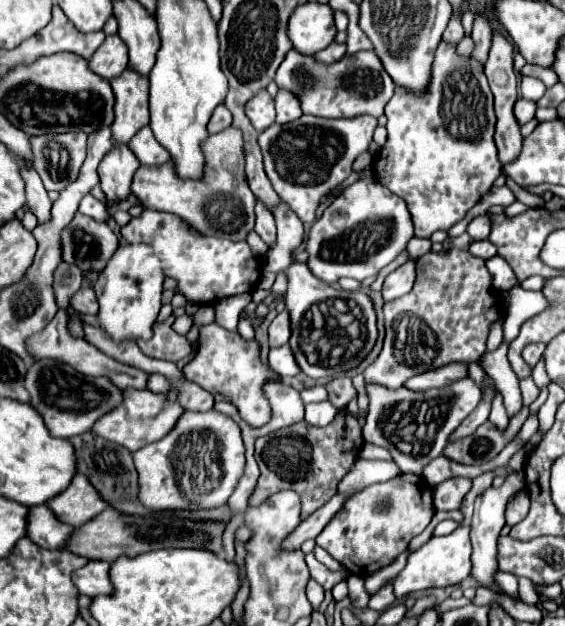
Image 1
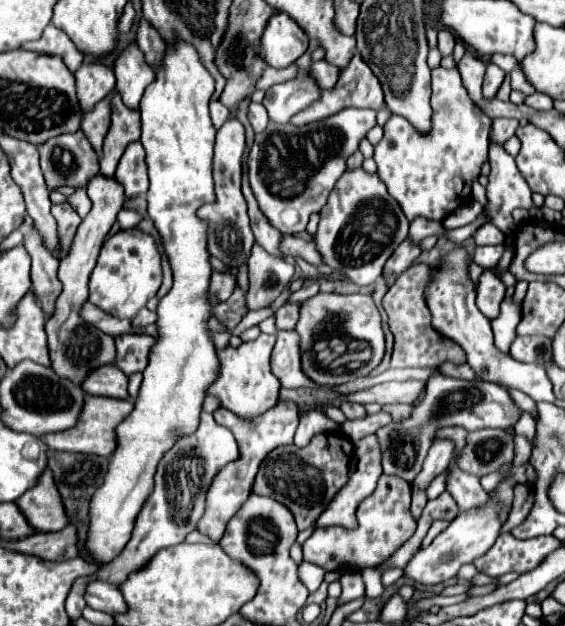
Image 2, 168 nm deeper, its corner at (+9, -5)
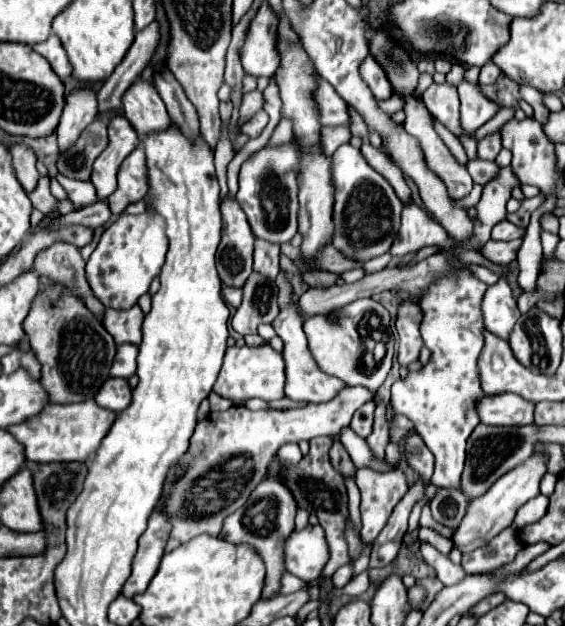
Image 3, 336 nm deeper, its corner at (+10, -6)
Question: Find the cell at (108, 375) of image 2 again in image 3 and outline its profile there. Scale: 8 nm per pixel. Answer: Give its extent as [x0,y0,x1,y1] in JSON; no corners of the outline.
[96,379,132,413]

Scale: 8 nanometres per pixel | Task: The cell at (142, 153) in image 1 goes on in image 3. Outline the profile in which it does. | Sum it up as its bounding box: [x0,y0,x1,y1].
[108,149,148,217]

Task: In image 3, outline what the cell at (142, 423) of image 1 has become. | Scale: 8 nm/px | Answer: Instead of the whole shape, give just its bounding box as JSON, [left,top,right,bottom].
[6,399,116,463]

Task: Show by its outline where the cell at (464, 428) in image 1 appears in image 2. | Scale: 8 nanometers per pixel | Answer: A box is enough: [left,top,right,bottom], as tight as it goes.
[415,438,455,488]

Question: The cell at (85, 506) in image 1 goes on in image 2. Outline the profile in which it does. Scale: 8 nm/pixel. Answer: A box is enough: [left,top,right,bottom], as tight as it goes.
[17,468,69,532]

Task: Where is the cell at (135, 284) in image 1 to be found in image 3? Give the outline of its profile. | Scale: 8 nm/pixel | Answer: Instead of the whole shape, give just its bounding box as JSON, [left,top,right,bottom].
[86,211,168,309]

